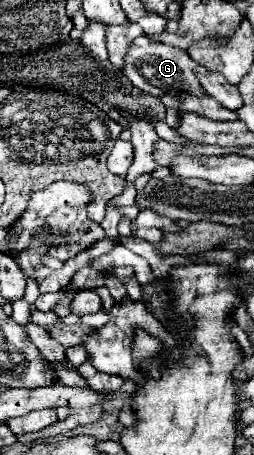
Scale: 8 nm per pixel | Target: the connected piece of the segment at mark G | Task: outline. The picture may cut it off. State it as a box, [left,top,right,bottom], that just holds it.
[122,36,208,96]

